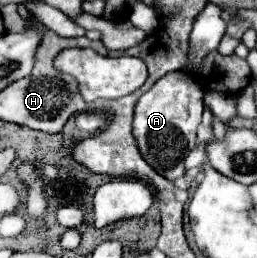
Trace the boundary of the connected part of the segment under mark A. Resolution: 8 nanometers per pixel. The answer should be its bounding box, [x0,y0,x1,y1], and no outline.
[133,71,204,180]

